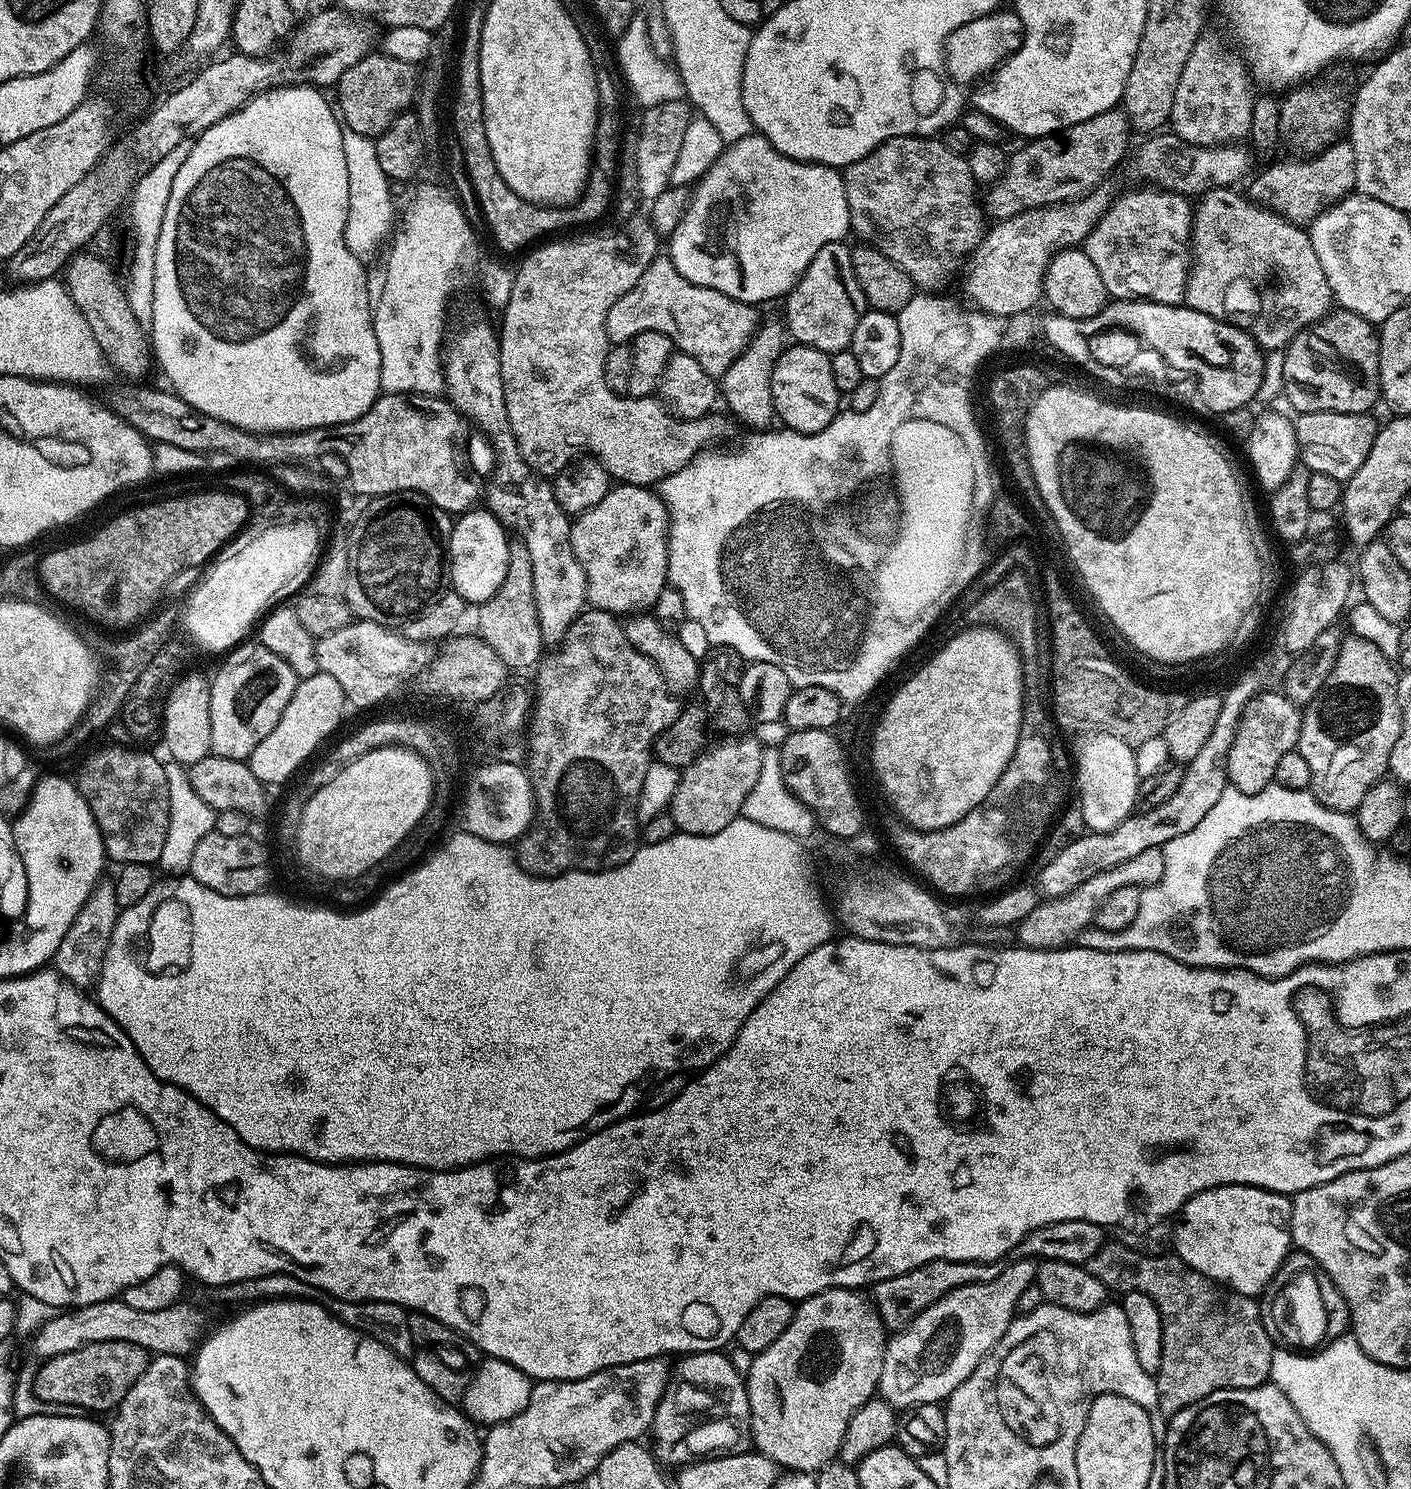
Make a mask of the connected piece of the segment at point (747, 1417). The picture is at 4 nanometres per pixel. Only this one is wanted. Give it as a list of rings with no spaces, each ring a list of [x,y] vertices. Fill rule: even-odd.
[[[723,1351],[693,1352],[685,1355],[670,1372],[670,1379],[662,1398],[658,1402],[658,1410],[650,1429],[650,1437],[656,1443],[654,1455],[661,1465],[695,1464],[707,1460],[713,1454],[731,1456],[747,1452],[753,1447],[752,1415],[745,1377],[724,1357]]]

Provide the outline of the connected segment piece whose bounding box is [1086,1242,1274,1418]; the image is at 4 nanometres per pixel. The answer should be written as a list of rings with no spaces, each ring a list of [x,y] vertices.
[[[1105,1242],[1098,1250],[1098,1254],[1094,1254],[1094,1258],[1088,1260],[1086,1266],[1090,1270],[1090,1274],[1094,1274],[1094,1278],[1101,1280],[1113,1293],[1144,1292],[1150,1298],[1154,1298],[1154,1306],[1158,1306],[1158,1314],[1162,1318],[1162,1366],[1154,1374],[1154,1379],[1156,1381],[1156,1389],[1158,1390],[1158,1406],[1160,1407],[1160,1413],[1163,1414],[1165,1418],[1170,1418],[1174,1414],[1178,1414],[1182,1411],[1186,1406],[1190,1406],[1210,1394],[1214,1394],[1214,1390],[1226,1390],[1227,1388],[1257,1388],[1260,1384],[1269,1383],[1274,1345],[1270,1334],[1266,1334],[1266,1326],[1260,1317],[1259,1303],[1257,1303],[1253,1297],[1249,1295],[1243,1296],[1242,1294],[1238,1294],[1217,1284],[1214,1280],[1208,1280],[1207,1277],[1195,1272],[1185,1260],[1180,1259],[1180,1257],[1175,1254],[1147,1256],[1146,1254],[1138,1254],[1119,1242],[1113,1242],[1113,1244],[1112,1242]]]

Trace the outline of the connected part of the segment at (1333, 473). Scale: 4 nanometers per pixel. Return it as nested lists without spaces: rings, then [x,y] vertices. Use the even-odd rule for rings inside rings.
[[[1301,412],[1295,417],[1296,441],[1300,447],[1299,459],[1309,473],[1330,474],[1330,478],[1347,482],[1366,462],[1370,446],[1378,431],[1375,415],[1359,412],[1342,414],[1341,412]]]

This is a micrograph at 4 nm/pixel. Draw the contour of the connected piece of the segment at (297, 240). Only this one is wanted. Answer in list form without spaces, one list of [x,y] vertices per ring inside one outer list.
[[[289,86],[289,87],[286,87],[286,88],[275,88],[275,89],[274,89],[274,90],[270,90],[270,91],[269,91],[269,92],[263,92],[263,93],[262,93],[262,94],[258,94],[258,95],[257,95],[257,96],[253,96],[253,97],[252,97],[252,99],[250,99],[250,100],[248,100],[248,101],[246,101],[246,103],[245,103],[245,104],[243,104],[243,106],[242,106],[242,107],[241,107],[241,108],[240,108],[240,109],[238,109],[238,111],[237,111],[237,112],[235,112],[235,113],[234,113],[234,114],[230,114],[230,115],[229,115],[229,116],[227,116],[227,117],[226,117],[226,118],[222,118],[222,119],[221,119],[221,120],[219,120],[219,121],[218,121],[218,122],[214,122],[214,126],[210,126],[210,127],[209,127],[209,128],[208,128],[208,129],[207,129],[207,130],[205,130],[205,131],[204,131],[204,132],[201,132],[201,133],[200,133],[200,135],[199,135],[199,136],[197,136],[197,137],[195,137],[195,139],[193,139],[193,140],[192,140],[192,141],[191,141],[191,144],[190,144],[190,147],[189,147],[189,149],[188,149],[188,153],[187,153],[187,154],[186,154],[186,162],[182,162],[182,166],[181,166],[181,167],[180,167],[180,168],[179,168],[179,169],[178,169],[178,174],[177,174],[177,175],[176,175],[176,177],[174,177],[174,186],[170,186],[170,198],[169,198],[169,199],[168,199],[168,201],[167,201],[167,202],[166,202],[166,214],[162,214],[162,234],[158,234],[158,250],[157,250],[157,251],[156,251],[156,253],[155,253],[155,254],[154,254],[154,310],[153,310],[153,311],[152,311],[152,319],[151,319],[151,321],[150,321],[150,343],[151,343],[151,346],[152,346],[152,350],[153,350],[153,353],[154,353],[154,360],[155,360],[155,363],[156,363],[156,364],[157,364],[157,365],[158,365],[158,368],[161,368],[161,370],[162,370],[162,371],[164,371],[164,376],[165,376],[165,378],[166,378],[166,379],[168,379],[168,380],[169,380],[169,382],[170,382],[170,383],[172,383],[172,384],[169,384],[169,385],[170,385],[170,388],[171,388],[171,391],[173,391],[173,392],[175,392],[175,393],[176,393],[176,395],[178,395],[178,396],[181,396],[181,397],[182,397],[182,399],[184,399],[184,401],[186,401],[186,402],[187,402],[187,404],[189,404],[189,405],[190,405],[190,406],[194,406],[194,410],[198,410],[198,411],[199,411],[199,412],[201,412],[201,413],[202,413],[202,414],[210,414],[210,418],[214,418],[214,419],[215,419],[215,420],[221,420],[221,421],[222,421],[222,422],[226,422],[226,423],[227,423],[227,424],[229,424],[229,425],[230,425],[230,426],[236,426],[236,427],[238,427],[238,428],[241,428],[241,429],[242,429],[242,430],[246,430],[246,431],[247,431],[247,432],[259,432],[259,433],[261,433],[261,434],[263,434],[263,433],[265,433],[265,432],[305,432],[305,430],[307,430],[307,428],[331,428],[331,427],[332,427],[332,425],[333,425],[333,424],[345,424],[345,423],[346,423],[346,422],[354,422],[354,421],[355,421],[355,420],[357,420],[357,419],[358,419],[358,418],[362,418],[362,414],[366,414],[366,410],[370,410],[370,406],[371,406],[371,405],[372,405],[372,404],[373,404],[373,402],[374,402],[374,401],[376,401],[376,399],[377,399],[377,398],[378,398],[378,397],[379,397],[379,396],[380,396],[380,395],[381,395],[381,392],[382,392],[382,389],[381,389],[381,386],[380,386],[380,355],[379,355],[379,354],[378,354],[378,340],[377,340],[377,339],[375,339],[375,338],[374,338],[374,330],[373,330],[373,329],[372,329],[372,313],[373,313],[373,311],[374,311],[374,304],[373,304],[373,301],[372,301],[372,300],[371,300],[371,299],[370,299],[370,296],[369,296],[369,300],[368,300],[368,276],[367,276],[367,274],[366,274],[366,273],[364,273],[364,264],[365,264],[365,261],[364,261],[364,260],[363,260],[363,259],[361,259],[361,257],[359,257],[359,256],[356,256],[356,255],[354,255],[354,253],[352,253],[352,252],[351,252],[351,251],[350,251],[350,249],[349,249],[349,248],[348,248],[348,247],[347,247],[347,246],[346,246],[346,242],[345,242],[345,241],[344,241],[344,227],[345,227],[345,226],[346,226],[346,214],[347,214],[347,212],[348,212],[348,211],[347,211],[347,209],[346,209],[346,181],[345,181],[345,179],[344,179],[344,155],[343,155],[343,154],[342,154],[342,134],[341,134],[341,133],[340,133],[340,131],[339,131],[339,130],[338,130],[338,116],[337,116],[337,113],[336,113],[336,112],[335,112],[335,111],[334,111],[334,108],[333,108],[333,105],[332,105],[332,104],[331,104],[331,103],[330,103],[330,100],[329,100],[329,104],[330,104],[330,105],[328,105],[328,100],[327,100],[327,98],[326,98],[326,97],[324,97],[324,96],[327,96],[327,95],[325,95],[325,93],[324,93],[324,92],[323,92],[323,91],[321,91],[321,89],[319,89],[319,88],[313,88],[313,87],[311,87],[311,86]]]

